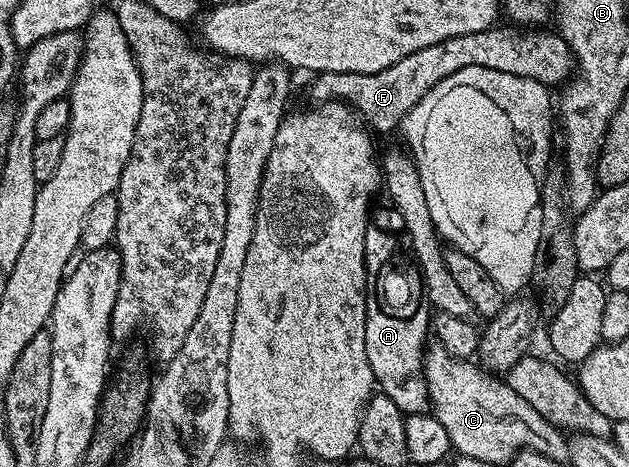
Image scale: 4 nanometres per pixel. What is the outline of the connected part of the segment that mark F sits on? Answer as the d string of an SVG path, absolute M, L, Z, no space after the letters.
M515 27L499 28L473 31L469 35L459 35L441 43L433 43L433 47L425 47L421 51L413 51L413 55L405 55L405 59L385 67L385 71L321 73L314 78L315 89L323 96L320 98L334 99L350 105L378 134L377 132L387 133L393 128L396 130L408 111L426 93L437 87L437 83L449 79L449 75L465 67L489 67L489 71L505 71L509 75L528 77L548 87L562 86L572 76L576 68L575 56L571 54L564 37L554 32L546 33L548 30L543 27L535 27L530 31L520 31Z

